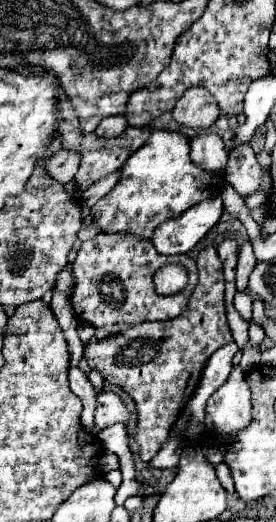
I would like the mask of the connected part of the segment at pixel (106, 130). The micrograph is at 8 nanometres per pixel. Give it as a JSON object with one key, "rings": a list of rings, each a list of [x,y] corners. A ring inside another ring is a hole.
{"rings":[[[108,116],[98,124],[94,134],[98,134],[100,138],[116,138],[126,130],[126,126],[128,122],[124,116]]]}

